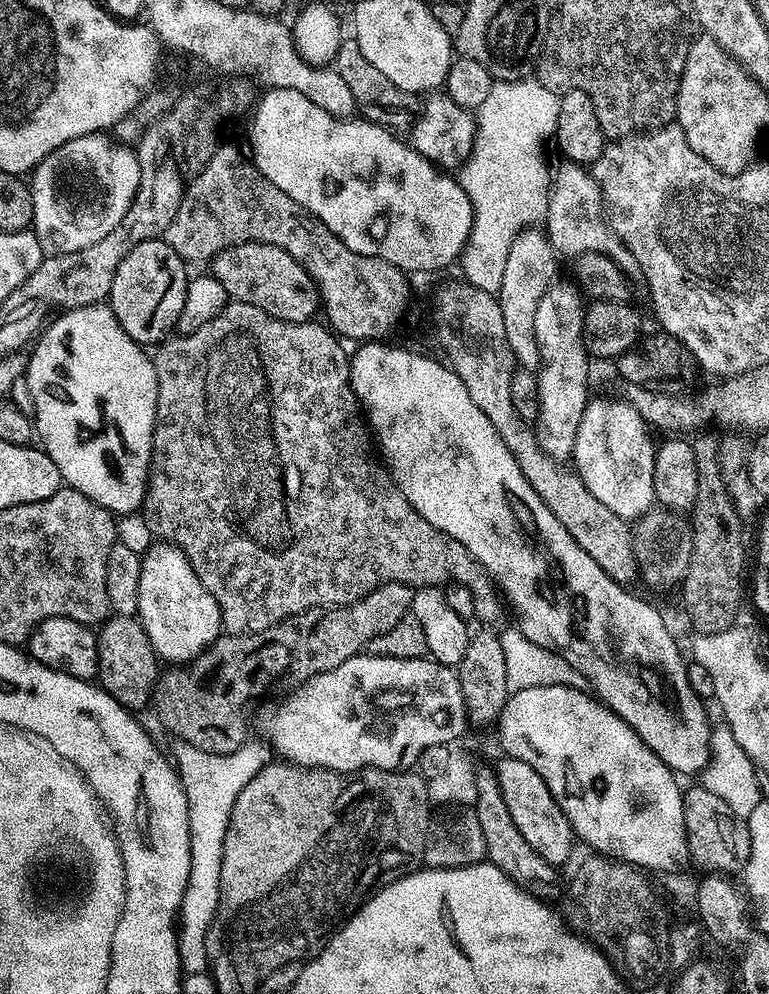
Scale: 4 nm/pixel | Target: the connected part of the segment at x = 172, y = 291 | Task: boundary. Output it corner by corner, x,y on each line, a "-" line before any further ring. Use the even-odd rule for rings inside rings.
164,239
139,243
115,272
108,302
124,333
141,346
161,343
179,323
188,289
186,262

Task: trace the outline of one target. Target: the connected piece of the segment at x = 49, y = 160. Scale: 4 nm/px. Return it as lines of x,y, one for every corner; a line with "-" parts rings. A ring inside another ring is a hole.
102,135
78,136
58,146
31,173
32,228
41,248
63,254
94,246
126,214
138,190
140,167
127,143

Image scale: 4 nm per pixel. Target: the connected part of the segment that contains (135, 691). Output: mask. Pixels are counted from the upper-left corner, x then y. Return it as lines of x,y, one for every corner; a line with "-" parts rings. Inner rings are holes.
109,615
96,632
96,649
99,687
113,696
123,708
147,709
152,699
152,689
156,686
158,657
139,619
136,616

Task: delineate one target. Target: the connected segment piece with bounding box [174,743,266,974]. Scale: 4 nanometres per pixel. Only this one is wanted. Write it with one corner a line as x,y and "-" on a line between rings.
181,743
176,752
175,767
178,769
180,783
188,780
188,786
184,789
184,796
192,796
192,803
188,805
188,831
190,832
190,874
188,885
184,891
184,897
180,903
178,913
178,935
176,945
180,951
180,967
185,973
204,972
209,967
208,955
206,954
206,934
208,928
216,919
216,907
220,901
220,867
222,866
222,850
226,830
230,822
230,814
234,810
234,802
238,794
258,774
258,770
264,767
265,757
260,757
260,752
251,746
245,746
233,752
230,756
219,756
198,750
192,744

